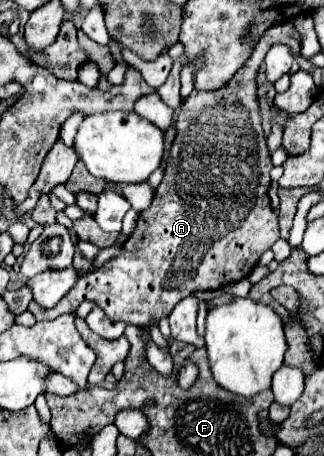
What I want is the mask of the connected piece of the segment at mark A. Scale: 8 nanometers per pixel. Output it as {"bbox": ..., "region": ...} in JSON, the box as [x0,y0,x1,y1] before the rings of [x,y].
{"bbox":[28,22,300,328],"region":[[[292,22],[270,28],[266,36],[258,40],[248,64],[236,74],[236,80],[232,80],[228,88],[220,88],[216,92],[192,92],[184,100],[182,110],[174,122],[176,138],[166,160],[164,178],[156,188],[150,208],[140,212],[136,228],[124,242],[122,252],[108,260],[104,268],[84,274],[78,280],[76,288],[72,288],[72,292],[68,292],[68,296],[64,296],[64,300],[60,300],[54,308],[46,310],[36,300],[32,300],[28,310],[36,316],[36,320],[52,320],[60,314],[74,312],[82,300],[90,300],[100,306],[110,320],[122,320],[126,324],[146,328],[150,318],[160,320],[162,316],[168,316],[176,306],[176,300],[186,298],[194,290],[218,288],[230,282],[238,282],[250,274],[250,270],[258,264],[262,252],[266,252],[280,238],[278,218],[272,212],[268,198],[272,160],[262,130],[256,94],[258,70],[264,62],[266,52],[274,44],[286,44],[294,54],[300,50],[300,34],[292,28]]]}

